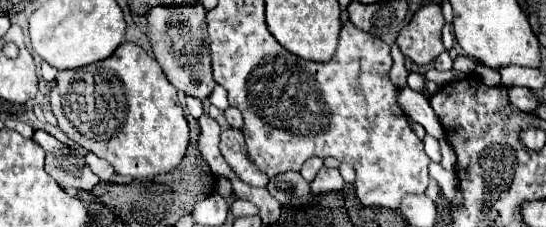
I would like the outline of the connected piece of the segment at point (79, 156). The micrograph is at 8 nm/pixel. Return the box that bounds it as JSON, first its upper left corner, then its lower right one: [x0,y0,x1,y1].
[33,130,99,192]

